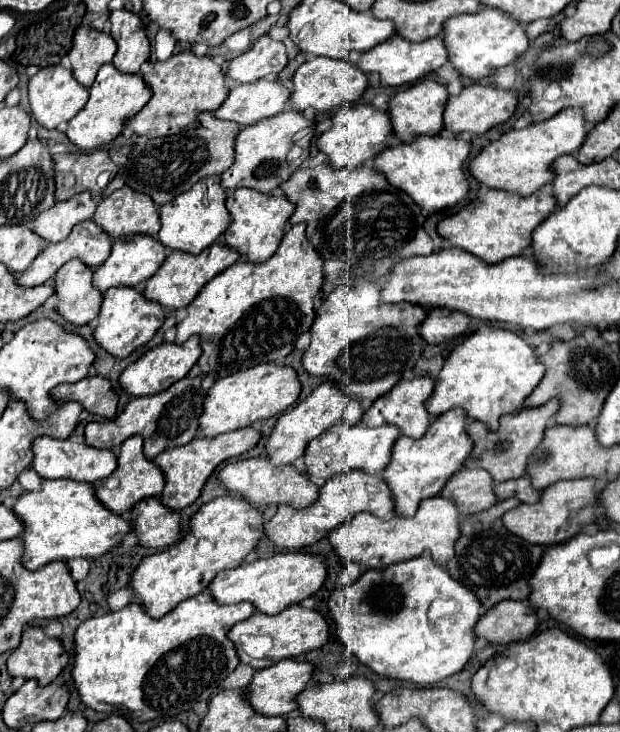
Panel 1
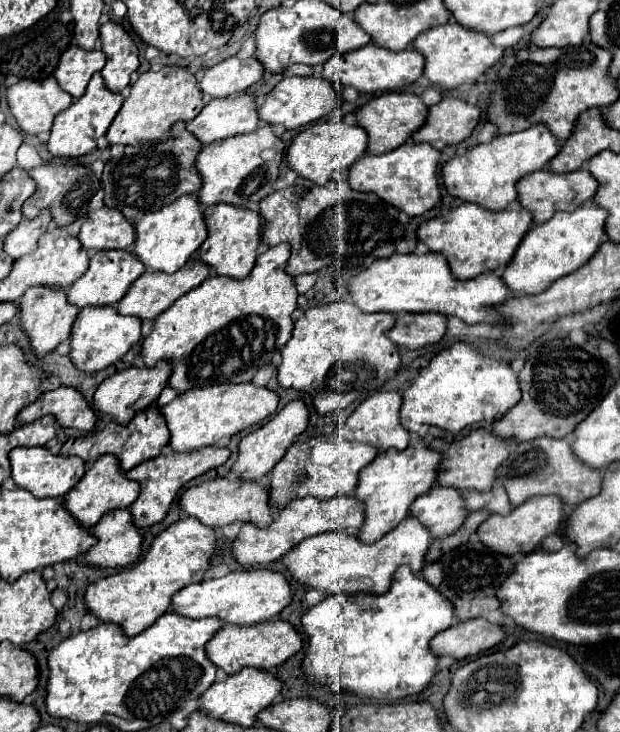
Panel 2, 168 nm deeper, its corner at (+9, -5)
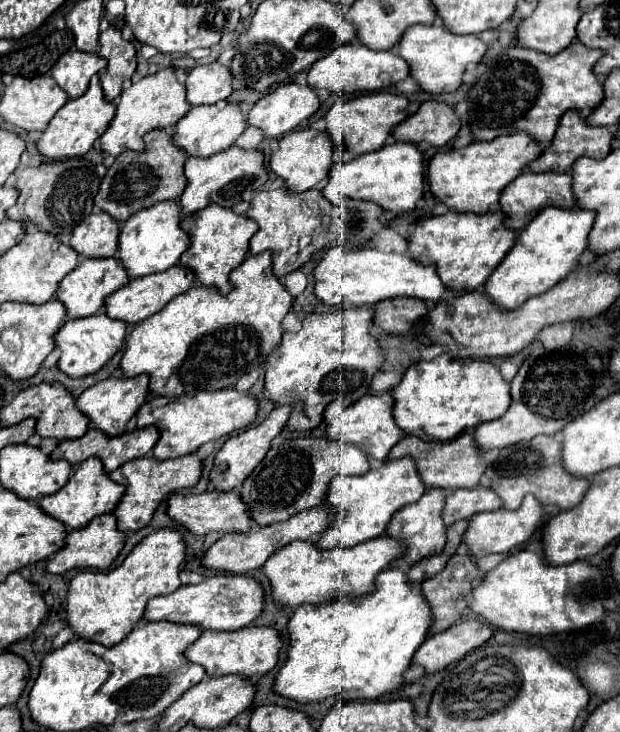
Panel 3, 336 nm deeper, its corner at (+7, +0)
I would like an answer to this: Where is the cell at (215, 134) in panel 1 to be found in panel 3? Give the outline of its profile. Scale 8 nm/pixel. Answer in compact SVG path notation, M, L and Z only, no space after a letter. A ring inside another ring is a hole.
M157 128L145 134L145 150L135 152L127 150L127 154L119 154L113 166L107 170L105 178L101 180L101 188L95 196L95 204L111 214L117 222L125 222L131 214L151 208L157 202L173 200L183 194L185 190L185 174L183 164L189 156L171 142L171 132L165 128Z

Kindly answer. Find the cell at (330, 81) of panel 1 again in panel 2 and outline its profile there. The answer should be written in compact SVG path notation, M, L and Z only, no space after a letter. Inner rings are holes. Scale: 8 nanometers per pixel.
M285 77L257 109L259 119L269 125L283 125L285 129L297 129L307 123L313 123L329 115L339 101L339 95L333 91L333 83L321 77Z

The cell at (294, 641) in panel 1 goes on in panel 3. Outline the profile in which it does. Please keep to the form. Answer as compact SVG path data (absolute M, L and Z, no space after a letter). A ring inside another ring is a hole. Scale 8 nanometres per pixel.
M247 626L235 632L217 632L217 630L203 630L203 634L185 650L185 656L201 664L207 674L223 676L223 674L241 674L245 678L253 674L267 674L277 662L279 652L287 642L275 628L269 626Z

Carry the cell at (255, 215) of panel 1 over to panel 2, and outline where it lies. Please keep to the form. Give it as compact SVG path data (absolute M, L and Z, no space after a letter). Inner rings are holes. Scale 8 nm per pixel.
M219 203L213 207L203 209L203 219L207 225L207 239L203 245L197 249L199 259L213 267L217 275L225 275L231 279L245 279L257 259L257 247L261 243L261 227L263 221L259 219L259 213L249 211L249 209L239 209L239 207L229 207L227 203Z

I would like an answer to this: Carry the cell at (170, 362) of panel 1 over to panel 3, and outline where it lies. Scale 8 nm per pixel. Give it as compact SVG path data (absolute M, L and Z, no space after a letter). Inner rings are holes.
M139 374L135 378L123 378L123 376L111 376L107 380L97 382L95 386L87 388L79 398L77 398L77 408L89 418L89 422L103 430L109 436L119 436L127 430L127 424L131 418L137 414L137 410L147 402L151 396L149 390L149 376Z

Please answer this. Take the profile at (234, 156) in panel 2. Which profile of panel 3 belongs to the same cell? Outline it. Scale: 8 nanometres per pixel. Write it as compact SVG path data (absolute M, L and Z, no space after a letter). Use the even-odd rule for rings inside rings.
M237 144L227 150L213 154L211 158L187 158L185 162L187 190L181 194L183 214L191 214L203 210L209 204L221 204L225 208L233 208L241 200L251 200L267 182L269 172L265 168L261 150L245 150Z

